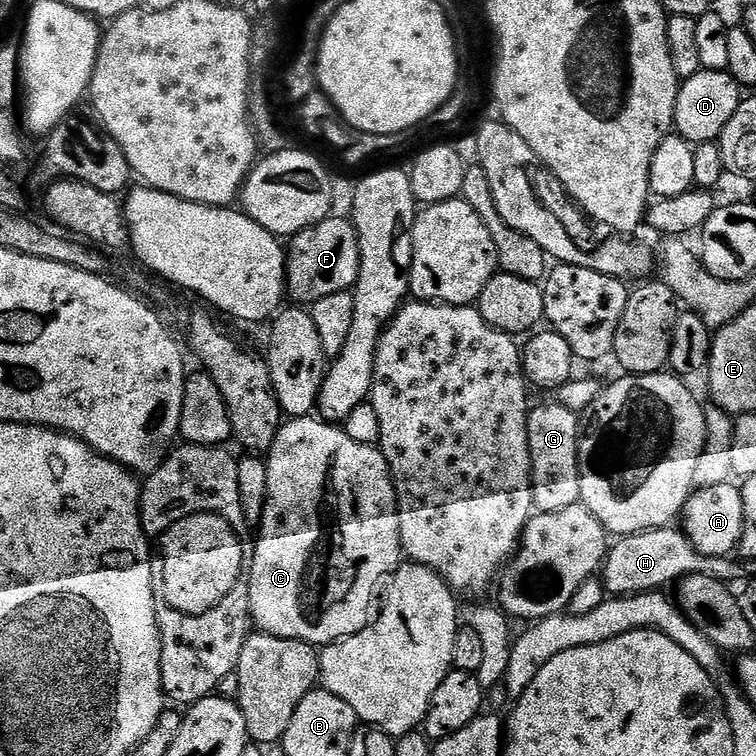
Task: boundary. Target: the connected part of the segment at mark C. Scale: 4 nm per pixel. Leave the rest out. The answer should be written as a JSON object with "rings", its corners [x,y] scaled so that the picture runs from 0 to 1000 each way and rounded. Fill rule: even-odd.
{"rings":[[[417,549],[394,550],[374,557],[352,599],[354,615],[354,652],[352,653],[352,675],[347,680],[341,702],[344,710],[339,714],[339,726],[332,726],[331,750],[325,757],[331,807],[335,827],[343,835],[356,836],[360,841],[380,847],[398,847],[414,854],[433,854],[455,847],[459,841],[474,839],[489,824],[487,808],[492,804],[492,787],[503,772],[503,766],[517,763],[532,745],[532,726],[529,722],[529,676],[524,673],[524,642],[519,632],[519,623],[508,599],[501,591],[491,587],[475,587],[458,574],[454,565],[435,558]]]}

